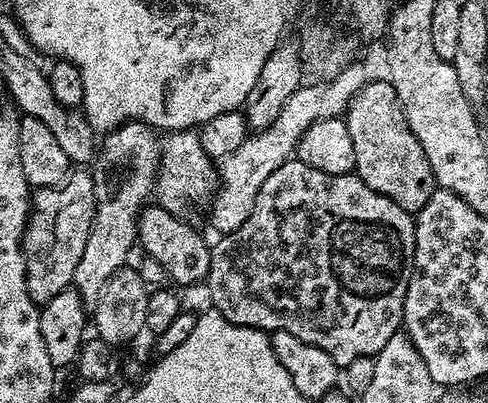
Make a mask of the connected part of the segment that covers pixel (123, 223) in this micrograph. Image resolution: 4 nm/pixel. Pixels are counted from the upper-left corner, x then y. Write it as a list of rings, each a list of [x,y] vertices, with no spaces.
[[[124,123],[122,127],[108,132],[102,139],[105,140],[102,143],[100,140],[91,164],[95,185],[95,217],[91,221],[87,246],[83,248],[83,257],[79,257],[79,266],[75,269],[73,278],[73,287],[81,294],[86,305],[96,304],[99,293],[103,293],[103,285],[107,285],[114,273],[130,262],[129,250],[137,243],[137,218],[154,194],[157,162],[161,156],[158,132],[145,123]]]

